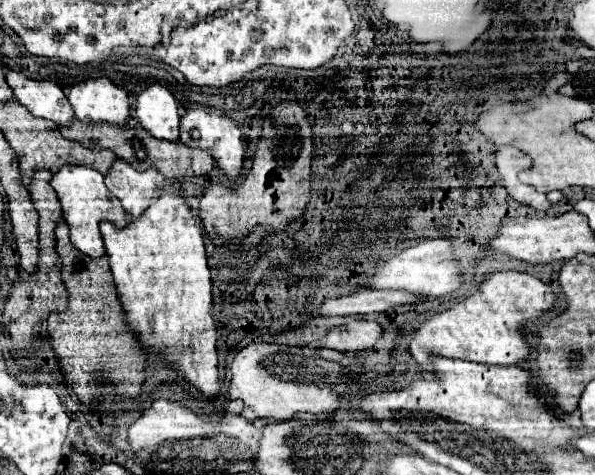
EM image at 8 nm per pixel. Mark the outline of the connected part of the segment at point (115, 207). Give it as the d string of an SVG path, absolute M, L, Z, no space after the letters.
M64 165L58 173L54 173L52 177L52 187L58 193L60 205L62 205L62 213L64 213L64 221L70 227L70 241L72 245L82 251L88 257L102 257L104 251L104 243L102 243L102 235L100 235L100 223L102 221L110 221L116 227L124 227L128 225L126 219L126 211L122 209L120 201L116 197L112 197L112 193L108 193L106 185L104 185L104 177L92 169L92 167L82 167L82 165Z

